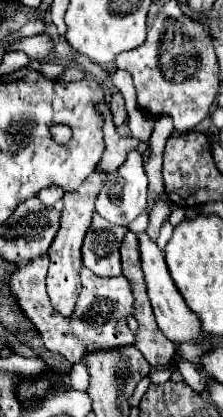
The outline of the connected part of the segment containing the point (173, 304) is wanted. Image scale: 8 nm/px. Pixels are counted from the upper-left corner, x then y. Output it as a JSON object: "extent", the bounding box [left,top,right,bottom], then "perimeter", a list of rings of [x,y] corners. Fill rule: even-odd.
{"extent":[139,233,203,343],"perimeter":[[[139,233],[139,257],[141,257],[141,269],[145,275],[145,285],[147,285],[147,295],[157,319],[159,329],[173,341],[173,343],[185,343],[189,339],[203,339],[203,335],[199,335],[197,329],[197,317],[193,317],[193,313],[185,307],[183,297],[179,297],[179,291],[175,289],[175,283],[171,283],[171,275],[167,273],[167,265],[165,265],[165,257],[159,251],[159,247],[147,237],[147,233]]]}

